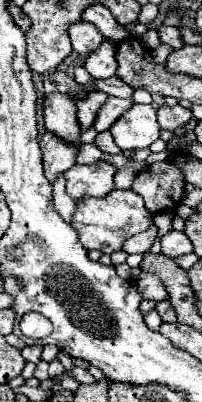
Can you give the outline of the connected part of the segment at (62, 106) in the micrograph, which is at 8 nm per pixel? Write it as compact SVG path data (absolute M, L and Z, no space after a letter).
M47 93L43 103L45 127L47 131L59 135L67 143L79 147L79 121L77 121L77 107L75 101L65 93Z

